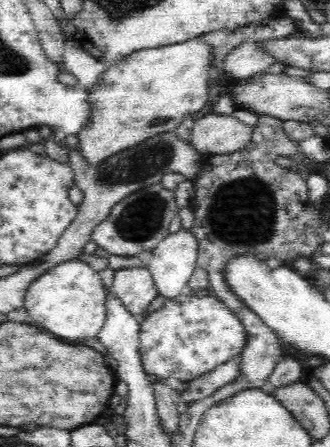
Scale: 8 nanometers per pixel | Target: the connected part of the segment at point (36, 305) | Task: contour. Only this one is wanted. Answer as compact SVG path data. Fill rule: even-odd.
M80 260L63 262L33 278L26 288L23 307L41 329L67 342L98 337L107 320L106 289L99 271Z

